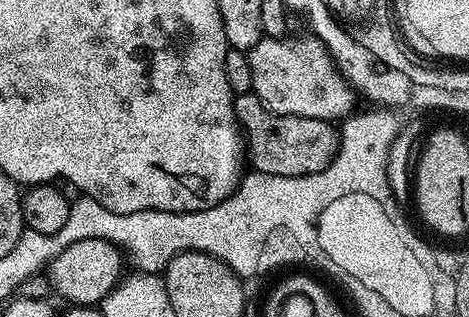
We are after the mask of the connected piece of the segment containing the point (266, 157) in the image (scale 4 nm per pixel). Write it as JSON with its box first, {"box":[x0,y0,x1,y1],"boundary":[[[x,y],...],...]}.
{"box":[234,95,340,177],"boundary":[[[236,95],[234,112],[242,128],[245,144],[248,146],[248,159],[254,162],[253,170],[260,175],[279,175],[280,177],[304,177],[315,175],[338,155],[340,131],[331,120],[316,117],[296,117],[278,115],[258,100],[258,96]]]}

